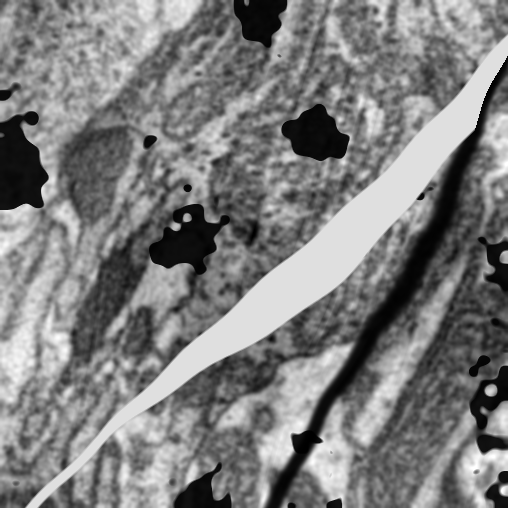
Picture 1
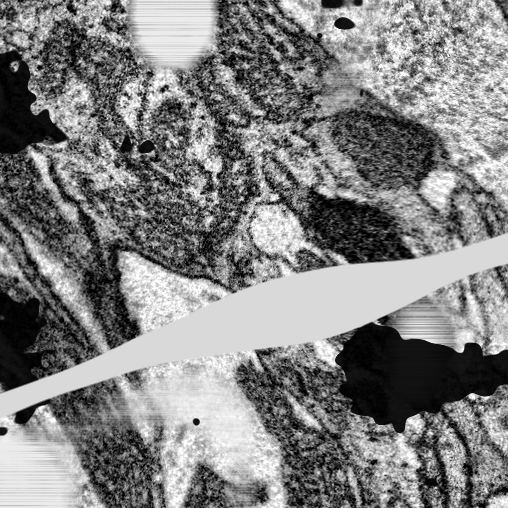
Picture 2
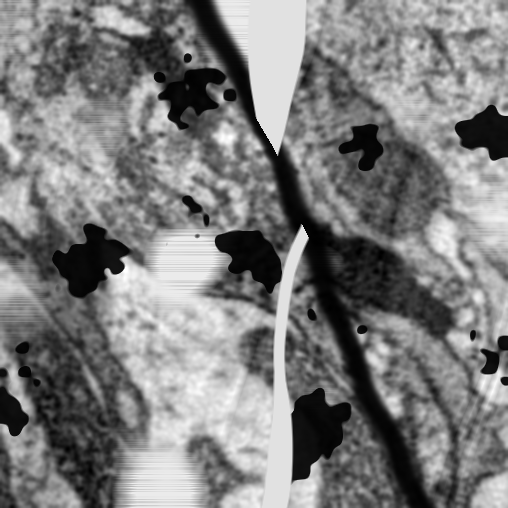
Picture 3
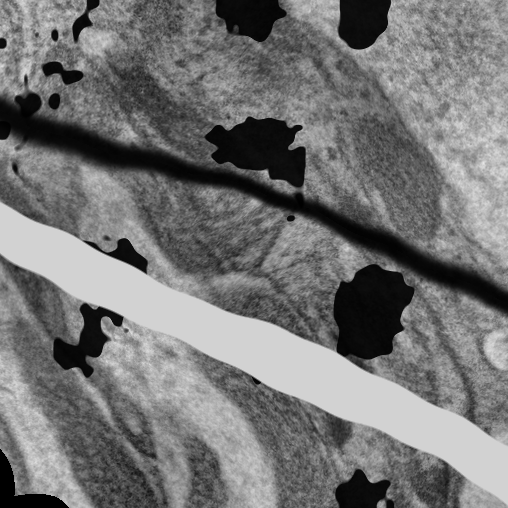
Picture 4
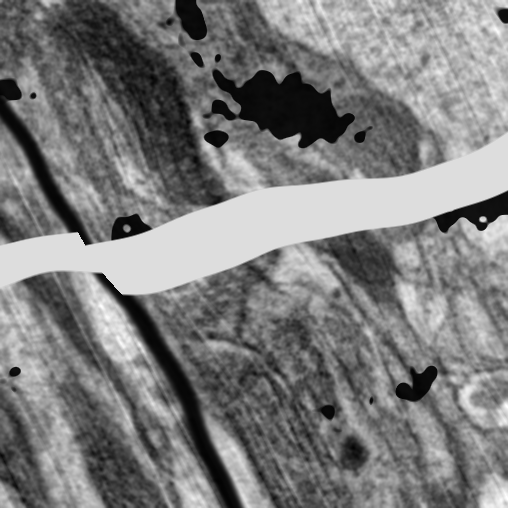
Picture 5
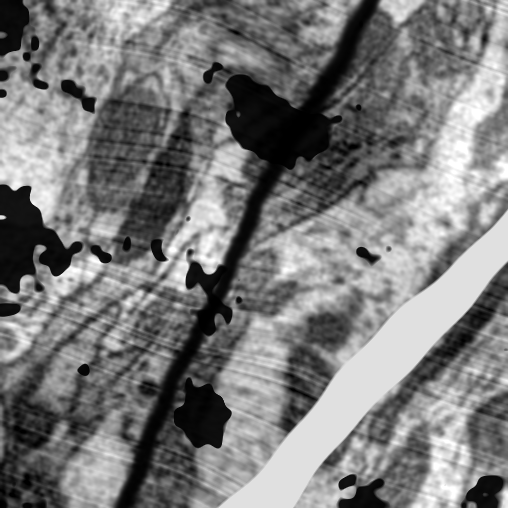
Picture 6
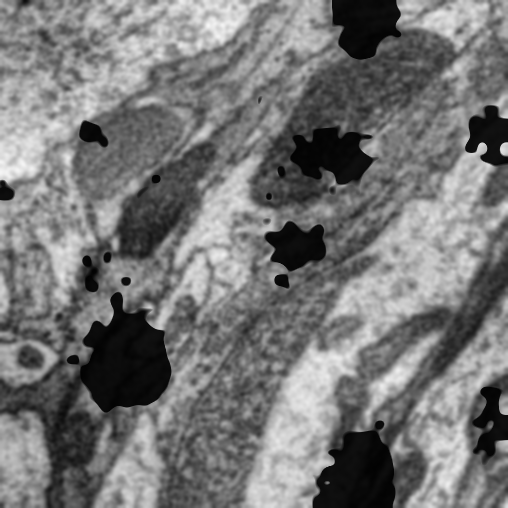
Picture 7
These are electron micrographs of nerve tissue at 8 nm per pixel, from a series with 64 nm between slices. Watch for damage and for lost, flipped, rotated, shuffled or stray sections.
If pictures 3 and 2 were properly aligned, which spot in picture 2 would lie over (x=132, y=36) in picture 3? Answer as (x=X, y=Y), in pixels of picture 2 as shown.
(x=116, y=36)

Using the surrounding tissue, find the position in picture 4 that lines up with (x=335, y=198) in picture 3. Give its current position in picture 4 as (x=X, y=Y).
(x=373, y=190)

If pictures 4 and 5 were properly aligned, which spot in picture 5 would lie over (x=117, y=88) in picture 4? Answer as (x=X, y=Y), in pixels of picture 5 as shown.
(x=84, y=35)

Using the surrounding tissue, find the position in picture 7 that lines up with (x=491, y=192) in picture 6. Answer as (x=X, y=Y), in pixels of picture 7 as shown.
(x=502, y=218)

